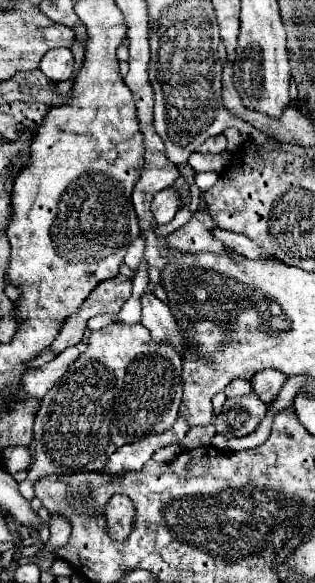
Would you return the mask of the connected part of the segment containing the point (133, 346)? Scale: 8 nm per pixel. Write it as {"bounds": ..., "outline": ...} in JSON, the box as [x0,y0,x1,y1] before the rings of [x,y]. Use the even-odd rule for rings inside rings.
{"bounds":[19,321,181,501],"outline":[[[113,321],[101,331],[91,331],[87,351],[71,365],[71,371],[59,379],[53,389],[41,399],[39,411],[35,415],[35,457],[29,475],[19,483],[19,493],[31,501],[33,483],[39,477],[53,473],[81,473],[81,471],[101,471],[107,459],[123,445],[135,443],[151,433],[161,433],[173,425],[177,419],[181,403],[181,355],[169,347],[169,343],[155,343],[151,333],[141,323],[121,323]]]}

